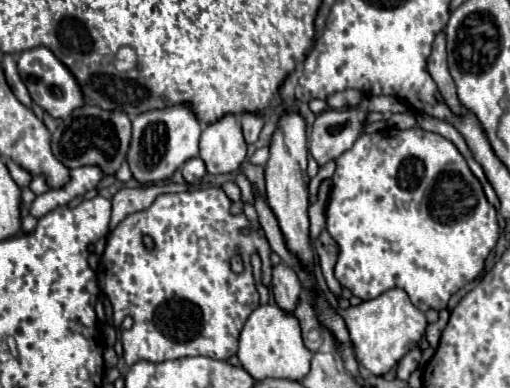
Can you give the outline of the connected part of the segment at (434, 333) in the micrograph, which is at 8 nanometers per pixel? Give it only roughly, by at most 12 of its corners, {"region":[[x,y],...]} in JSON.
{"region":[[440,311],[440,319],[428,325],[426,337],[430,349],[436,349],[442,329],[448,323],[448,311]]}

